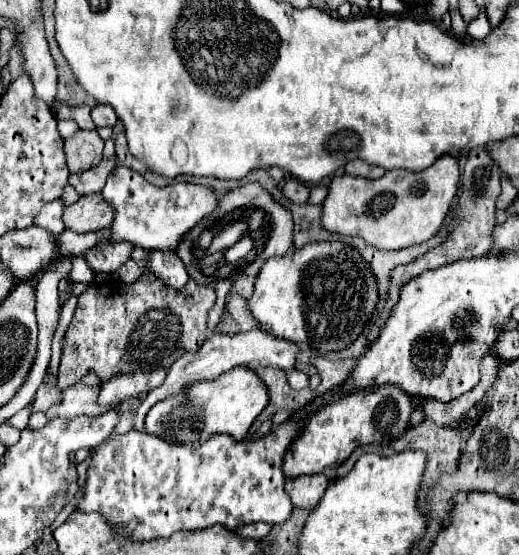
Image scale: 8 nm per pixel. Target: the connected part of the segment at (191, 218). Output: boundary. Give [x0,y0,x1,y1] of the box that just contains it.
[101,166,219,250]

